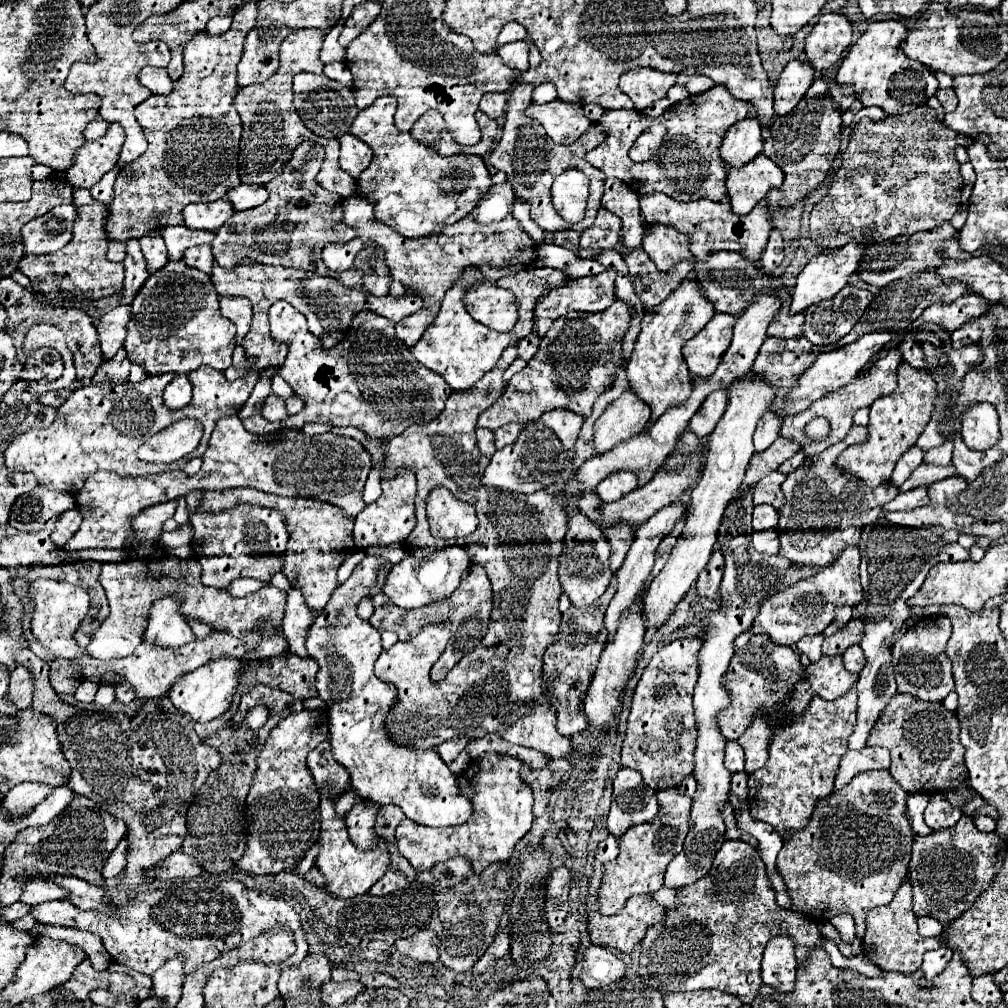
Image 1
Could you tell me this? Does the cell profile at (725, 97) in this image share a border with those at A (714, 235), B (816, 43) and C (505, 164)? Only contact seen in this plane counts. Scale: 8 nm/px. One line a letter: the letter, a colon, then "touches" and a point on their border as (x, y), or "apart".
A: touches (678, 199)
B: apart
C: touches (590, 151)

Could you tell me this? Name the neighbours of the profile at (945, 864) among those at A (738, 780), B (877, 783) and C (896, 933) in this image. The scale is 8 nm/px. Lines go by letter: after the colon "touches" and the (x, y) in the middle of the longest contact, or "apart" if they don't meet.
A: apart
B: touches (910, 857)
C: touches (912, 897)

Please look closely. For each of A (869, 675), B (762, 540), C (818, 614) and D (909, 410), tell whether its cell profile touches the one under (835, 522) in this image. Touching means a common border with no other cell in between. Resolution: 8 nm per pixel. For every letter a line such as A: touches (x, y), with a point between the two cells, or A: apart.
A: touches (862, 532)
B: touches (779, 539)
C: touches (839, 556)
D: touches (845, 449)

